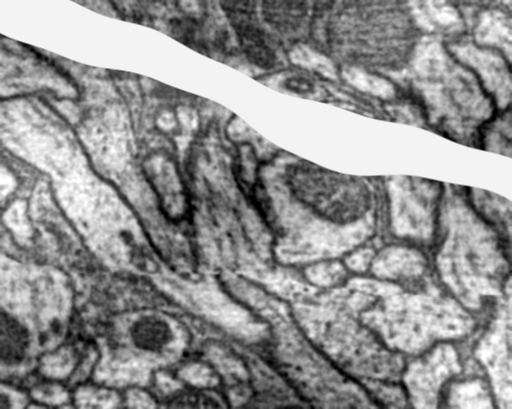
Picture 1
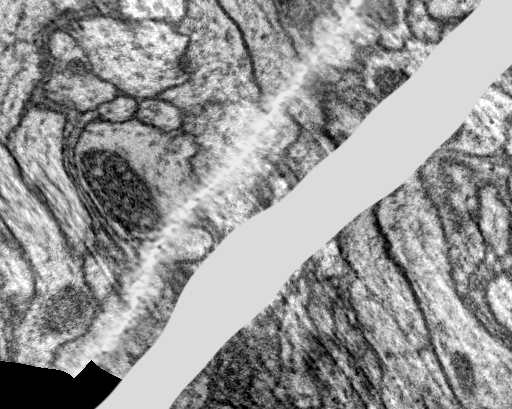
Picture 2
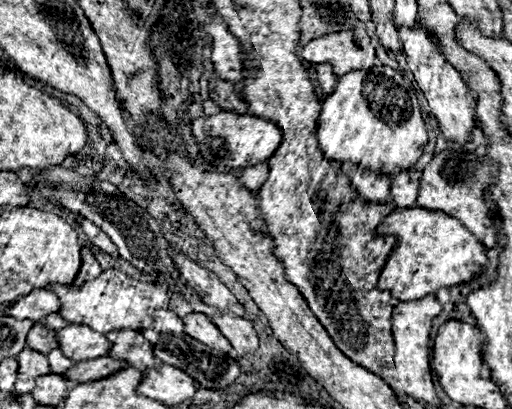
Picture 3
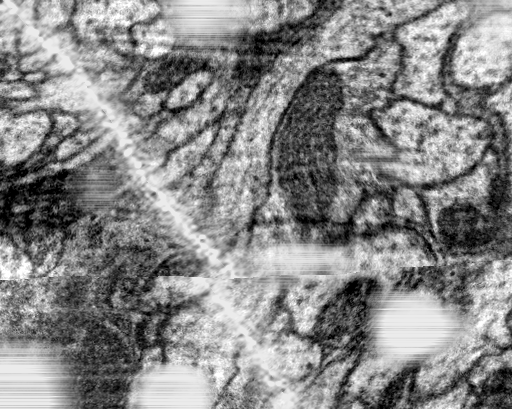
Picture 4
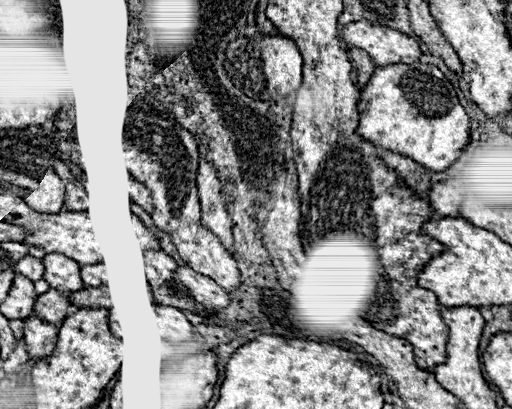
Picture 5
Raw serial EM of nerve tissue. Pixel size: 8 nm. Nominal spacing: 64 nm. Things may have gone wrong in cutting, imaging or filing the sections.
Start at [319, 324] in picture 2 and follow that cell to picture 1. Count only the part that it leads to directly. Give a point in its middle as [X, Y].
[166, 121]

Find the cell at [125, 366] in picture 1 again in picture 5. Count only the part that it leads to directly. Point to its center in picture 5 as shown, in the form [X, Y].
[85, 238]

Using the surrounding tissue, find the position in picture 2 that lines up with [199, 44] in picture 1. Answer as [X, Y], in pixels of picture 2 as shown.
[296, 354]

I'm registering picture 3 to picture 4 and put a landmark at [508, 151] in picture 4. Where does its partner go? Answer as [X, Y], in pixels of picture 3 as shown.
[508, 252]

